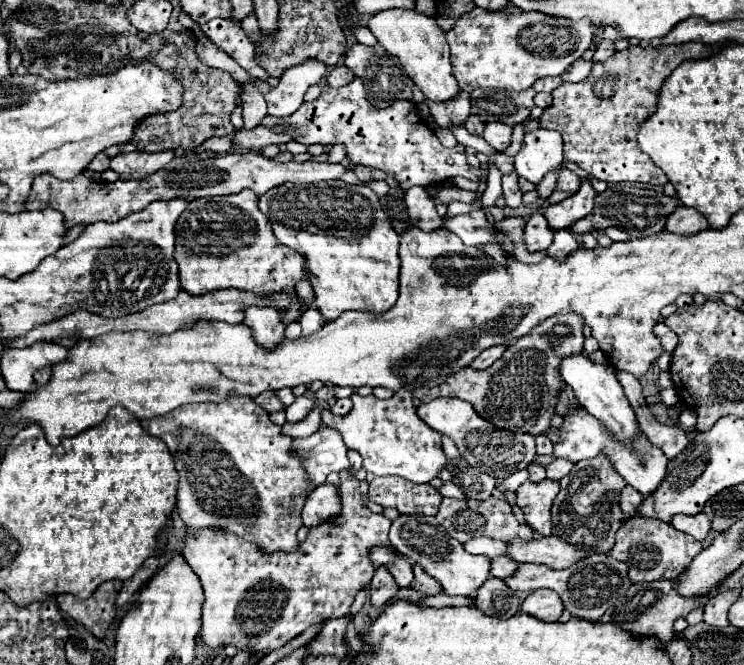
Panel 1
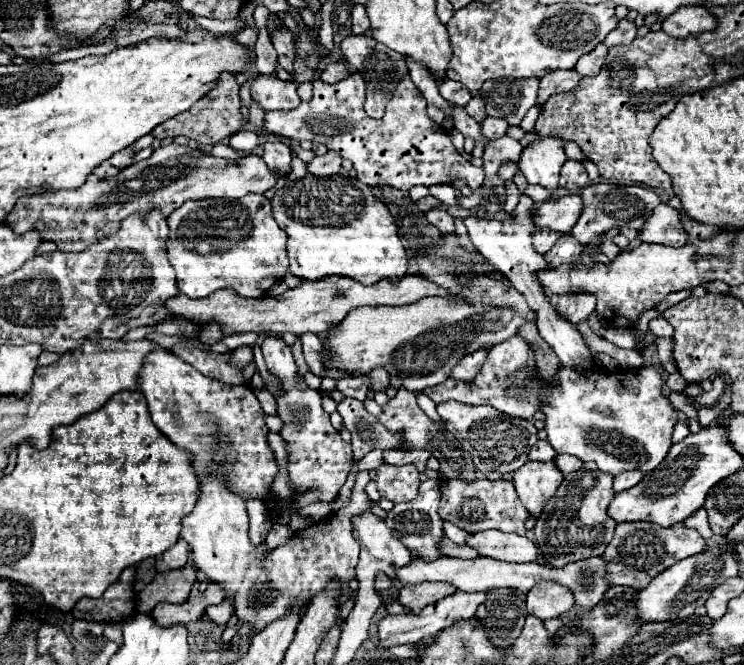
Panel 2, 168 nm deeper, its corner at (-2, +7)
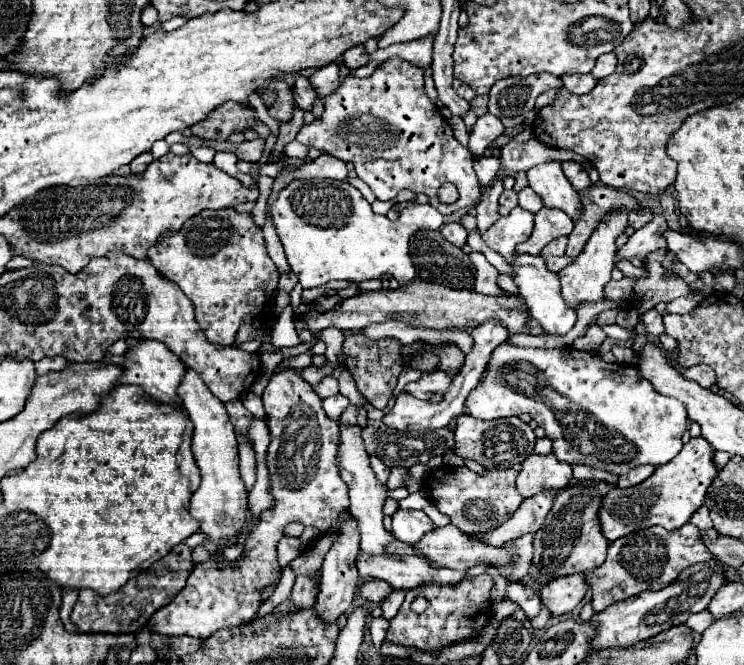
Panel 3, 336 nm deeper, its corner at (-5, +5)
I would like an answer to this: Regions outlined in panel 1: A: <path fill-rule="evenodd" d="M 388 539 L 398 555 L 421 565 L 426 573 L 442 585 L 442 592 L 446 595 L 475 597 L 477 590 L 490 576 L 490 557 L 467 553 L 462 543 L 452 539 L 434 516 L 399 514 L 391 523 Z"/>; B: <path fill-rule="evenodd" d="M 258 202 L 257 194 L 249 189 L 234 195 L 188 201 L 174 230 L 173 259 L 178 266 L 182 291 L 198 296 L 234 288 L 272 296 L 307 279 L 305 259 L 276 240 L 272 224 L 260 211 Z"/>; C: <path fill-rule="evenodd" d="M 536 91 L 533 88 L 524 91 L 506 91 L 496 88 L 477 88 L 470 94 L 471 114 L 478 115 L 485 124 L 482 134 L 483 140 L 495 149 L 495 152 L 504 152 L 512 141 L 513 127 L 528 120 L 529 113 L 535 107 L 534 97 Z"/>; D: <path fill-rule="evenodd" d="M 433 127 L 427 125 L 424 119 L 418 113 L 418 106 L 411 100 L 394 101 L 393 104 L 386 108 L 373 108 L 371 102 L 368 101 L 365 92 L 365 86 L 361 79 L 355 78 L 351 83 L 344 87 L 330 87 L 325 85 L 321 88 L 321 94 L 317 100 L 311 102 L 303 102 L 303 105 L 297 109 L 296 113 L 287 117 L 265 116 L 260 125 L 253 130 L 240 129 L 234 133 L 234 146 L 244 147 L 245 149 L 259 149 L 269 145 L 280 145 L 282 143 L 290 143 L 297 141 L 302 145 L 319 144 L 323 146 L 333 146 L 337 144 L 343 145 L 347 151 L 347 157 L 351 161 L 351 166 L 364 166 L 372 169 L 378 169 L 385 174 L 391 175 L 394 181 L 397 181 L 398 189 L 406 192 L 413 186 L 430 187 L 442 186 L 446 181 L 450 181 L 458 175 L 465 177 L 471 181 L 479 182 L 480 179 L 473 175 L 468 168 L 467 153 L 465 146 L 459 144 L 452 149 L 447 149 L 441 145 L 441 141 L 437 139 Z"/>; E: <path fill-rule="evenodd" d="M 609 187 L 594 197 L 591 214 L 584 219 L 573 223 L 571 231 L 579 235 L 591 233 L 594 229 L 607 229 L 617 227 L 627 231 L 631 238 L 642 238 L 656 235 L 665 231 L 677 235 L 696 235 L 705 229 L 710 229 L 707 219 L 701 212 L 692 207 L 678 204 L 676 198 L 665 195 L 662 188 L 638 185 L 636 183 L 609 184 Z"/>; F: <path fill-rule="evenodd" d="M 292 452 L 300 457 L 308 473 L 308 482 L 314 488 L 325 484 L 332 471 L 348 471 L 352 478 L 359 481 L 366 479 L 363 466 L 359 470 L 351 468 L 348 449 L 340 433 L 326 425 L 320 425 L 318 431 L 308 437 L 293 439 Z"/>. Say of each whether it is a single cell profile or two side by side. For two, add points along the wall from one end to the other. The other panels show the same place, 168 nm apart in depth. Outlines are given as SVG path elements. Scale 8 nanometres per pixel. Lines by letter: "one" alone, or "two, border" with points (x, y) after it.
A: one
B: one
C: two, border (485, 124), (491, 121), (498, 121), (512, 127)
D: one
E: two, border (678, 204), (665, 219), (664, 229)
F: one

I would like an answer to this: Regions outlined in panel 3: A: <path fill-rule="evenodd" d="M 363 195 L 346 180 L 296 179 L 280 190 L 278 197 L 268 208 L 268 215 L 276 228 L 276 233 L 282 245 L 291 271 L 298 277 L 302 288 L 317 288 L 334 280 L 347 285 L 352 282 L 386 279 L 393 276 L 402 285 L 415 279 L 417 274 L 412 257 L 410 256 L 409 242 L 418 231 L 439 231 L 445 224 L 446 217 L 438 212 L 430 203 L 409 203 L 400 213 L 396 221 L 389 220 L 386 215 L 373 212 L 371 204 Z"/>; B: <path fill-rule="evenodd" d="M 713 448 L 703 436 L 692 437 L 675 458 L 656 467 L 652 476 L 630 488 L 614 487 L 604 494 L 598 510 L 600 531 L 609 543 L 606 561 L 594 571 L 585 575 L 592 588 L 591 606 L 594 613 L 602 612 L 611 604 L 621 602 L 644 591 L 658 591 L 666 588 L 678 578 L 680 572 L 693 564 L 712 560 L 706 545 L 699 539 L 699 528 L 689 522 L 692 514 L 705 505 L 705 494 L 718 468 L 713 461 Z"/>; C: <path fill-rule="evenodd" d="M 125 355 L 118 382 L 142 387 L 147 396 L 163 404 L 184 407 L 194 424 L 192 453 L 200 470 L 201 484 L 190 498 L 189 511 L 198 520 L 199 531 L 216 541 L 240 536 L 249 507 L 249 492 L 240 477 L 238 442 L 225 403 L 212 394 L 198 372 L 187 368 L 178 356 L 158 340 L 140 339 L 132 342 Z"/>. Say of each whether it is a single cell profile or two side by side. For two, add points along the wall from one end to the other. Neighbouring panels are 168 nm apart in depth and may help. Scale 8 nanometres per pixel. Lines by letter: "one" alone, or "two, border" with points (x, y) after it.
A: one
B: two, border (688, 522), (670, 530), (661, 525), (650, 525), (622, 535), (609, 543)
C: two, border (187, 368), (176, 388), (181, 406)

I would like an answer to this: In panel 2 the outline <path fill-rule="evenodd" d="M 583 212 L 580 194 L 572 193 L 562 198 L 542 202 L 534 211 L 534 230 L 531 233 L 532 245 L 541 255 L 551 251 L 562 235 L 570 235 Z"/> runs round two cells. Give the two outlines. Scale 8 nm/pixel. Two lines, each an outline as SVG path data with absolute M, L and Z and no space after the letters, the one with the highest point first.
M567 194L556 200L542 202L534 211L534 223L540 228L549 228L561 235L570 235L581 212L583 202L580 194Z
M534 225L534 230L531 233L532 245L535 247L535 251L541 255L545 255L546 252L551 251L552 247L562 237L561 233L555 232L549 228L540 228Z

